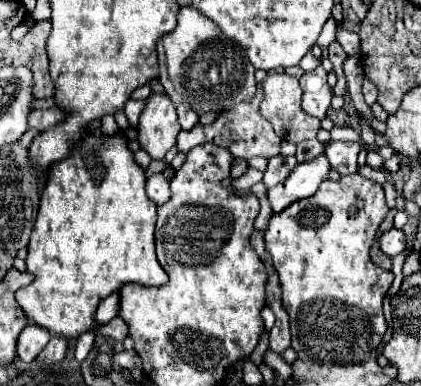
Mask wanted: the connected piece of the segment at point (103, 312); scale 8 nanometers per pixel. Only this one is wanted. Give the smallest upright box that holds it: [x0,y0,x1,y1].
[94,293,118,325]

